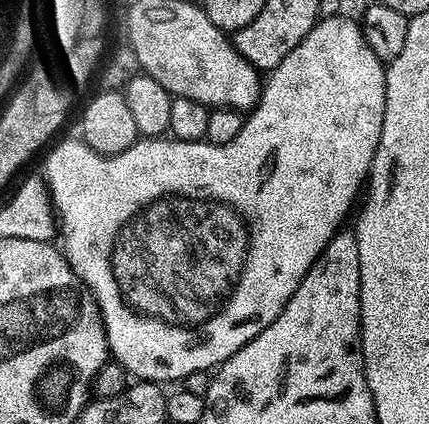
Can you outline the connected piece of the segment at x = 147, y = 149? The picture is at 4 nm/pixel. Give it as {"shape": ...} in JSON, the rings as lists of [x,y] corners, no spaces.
{"shape":[[[348,17],[321,18],[312,27],[312,31],[308,31],[306,38],[291,51],[288,59],[269,70],[262,87],[262,98],[249,110],[248,116],[243,120],[240,135],[236,135],[232,143],[214,145],[205,139],[179,141],[161,136],[139,139],[135,145],[128,147],[128,151],[117,153],[114,157],[104,157],[88,147],[85,141],[75,139],[59,140],[45,154],[44,180],[60,226],[60,237],[62,233],[60,248],[66,262],[74,268],[74,274],[93,293],[94,300],[98,303],[110,357],[123,365],[131,378],[155,383],[182,383],[196,371],[217,370],[233,353],[240,351],[240,347],[256,339],[256,335],[260,335],[260,331],[264,331],[264,327],[268,327],[268,323],[272,323],[276,315],[280,315],[280,311],[296,291],[300,279],[304,279],[324,247],[328,247],[328,243],[343,228],[342,220],[349,215],[358,192],[361,189],[363,192],[370,176],[370,164],[374,162],[380,143],[386,106],[386,65],[365,41],[361,24],[357,20],[349,21]]]}

